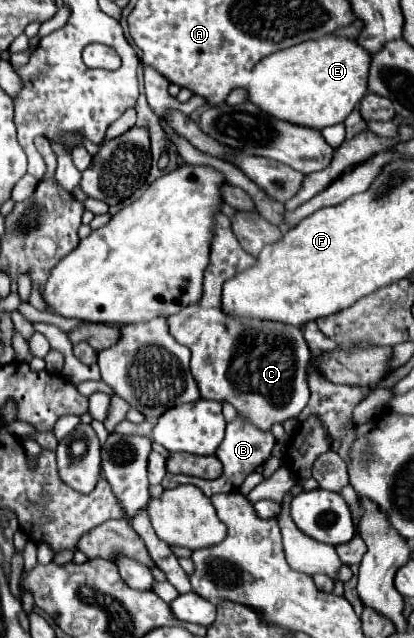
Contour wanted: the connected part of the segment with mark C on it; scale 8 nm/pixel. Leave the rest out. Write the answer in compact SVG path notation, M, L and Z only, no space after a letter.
M223 213L215 215L213 221L213 239L211 239L211 259L205 269L205 281L203 281L203 295L197 303L191 303L183 311L169 315L169 331L171 335L191 349L191 375L199 387L199 393L203 399L213 401L227 401L237 409L237 415L245 421L253 423L261 431L269 431L273 423L283 423L287 419L295 419L301 409L307 405L309 391L307 391L307 369L311 351L303 339L303 331L297 327L279 327L279 323L263 323L253 319L227 319L219 311L219 295L221 287L227 279L231 279L235 273L251 267L255 263L255 257L249 255L243 247L239 247L233 231L231 221Z

